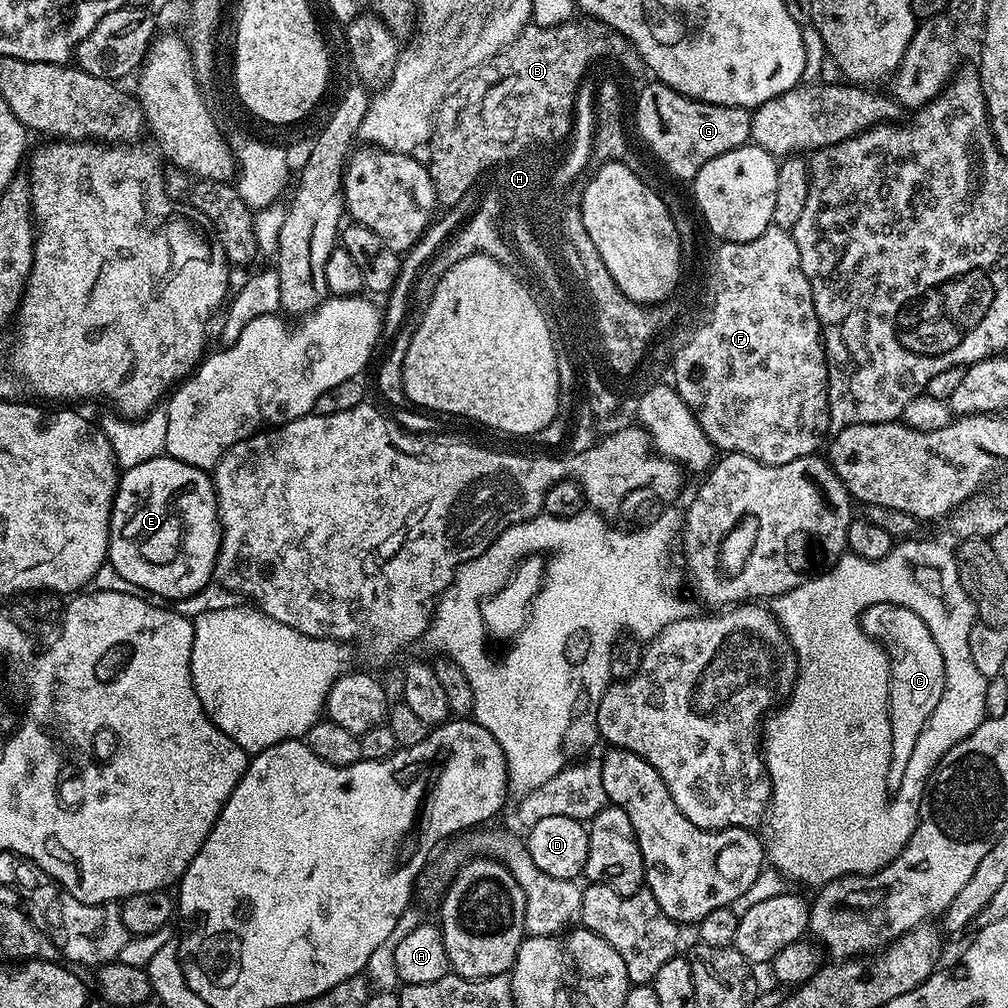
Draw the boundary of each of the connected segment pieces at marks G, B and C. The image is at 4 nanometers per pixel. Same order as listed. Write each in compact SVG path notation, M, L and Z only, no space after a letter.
M651 83L641 90L636 100L634 120L644 129L656 152L679 173L677 181L695 180L698 170L702 170L706 162L749 143L752 134L752 112L749 109L691 100L670 86Z
M573 18L558 26L538 26L529 22L520 31L518 38L507 44L499 55L490 58L467 78L461 79L440 103L440 111L434 117L430 147L427 149L429 161L426 167L432 175L437 201L441 205L458 203L468 191L475 189L472 177L485 165L500 160L500 157L511 157L540 138L564 135L566 127L573 127L572 111L576 108L576 91L592 60L599 56L609 56L617 60L630 75L643 73L644 59L642 54L638 54L636 45L631 44L620 32L612 36L613 32L610 26L591 18Z
M875 604L860 613L860 629L884 647L888 654L890 687L888 717L892 723L892 757L888 763L888 786L895 790L909 775L916 755L918 734L928 725L944 689L944 663L939 639L914 610L901 604Z

